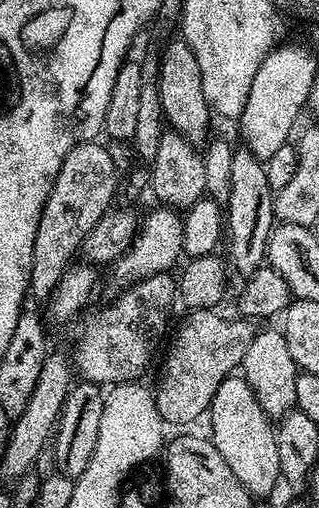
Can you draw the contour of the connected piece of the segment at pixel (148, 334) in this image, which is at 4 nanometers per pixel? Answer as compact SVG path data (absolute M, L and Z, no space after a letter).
M162 272L122 289L108 308L99 308L83 324L79 341L73 351L73 364L84 381L100 386L126 384L139 376L151 364L151 355L159 339L169 332L167 319L171 316L171 299L177 296L177 284L168 273Z

